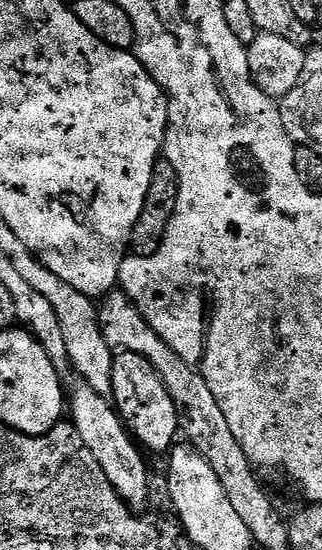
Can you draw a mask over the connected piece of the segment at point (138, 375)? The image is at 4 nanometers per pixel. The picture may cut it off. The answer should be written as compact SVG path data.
M120 351L115 354L111 400L128 432L149 454L152 452L162 455L173 448L177 440L175 437L178 437L174 399L170 391L166 391L164 381L158 375L156 368L140 353Z

